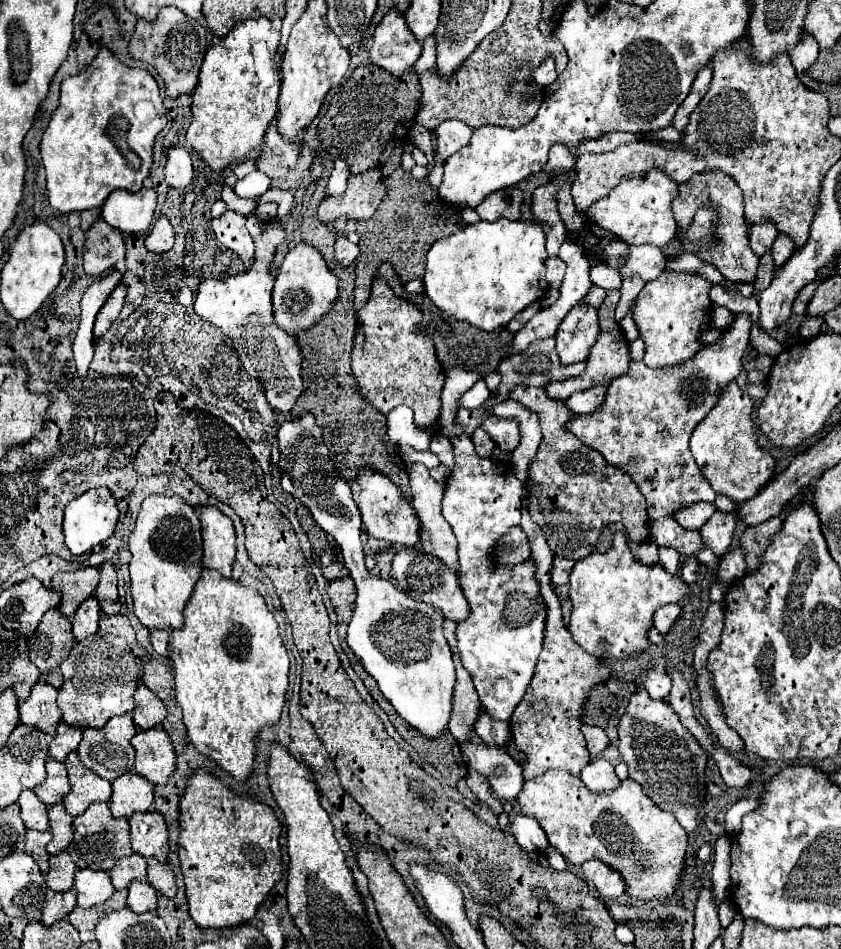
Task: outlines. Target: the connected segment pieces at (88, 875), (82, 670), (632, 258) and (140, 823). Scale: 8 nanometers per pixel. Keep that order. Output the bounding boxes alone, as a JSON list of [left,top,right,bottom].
[[74,868,114,908],[58,608,150,728],[618,246,666,280],[130,812,168,862]]

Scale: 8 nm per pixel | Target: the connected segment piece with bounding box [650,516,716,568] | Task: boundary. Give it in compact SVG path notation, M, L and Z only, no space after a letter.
M670 516L652 520L652 541L660 547L678 550L682 556L696 556L708 568L716 566L716 556L702 544L702 536L698 532L684 530Z

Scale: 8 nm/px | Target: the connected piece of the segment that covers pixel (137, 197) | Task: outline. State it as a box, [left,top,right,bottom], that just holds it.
[102,188,156,234]

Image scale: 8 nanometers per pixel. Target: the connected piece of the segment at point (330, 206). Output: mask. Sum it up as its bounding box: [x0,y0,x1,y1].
[318,170,386,224]

